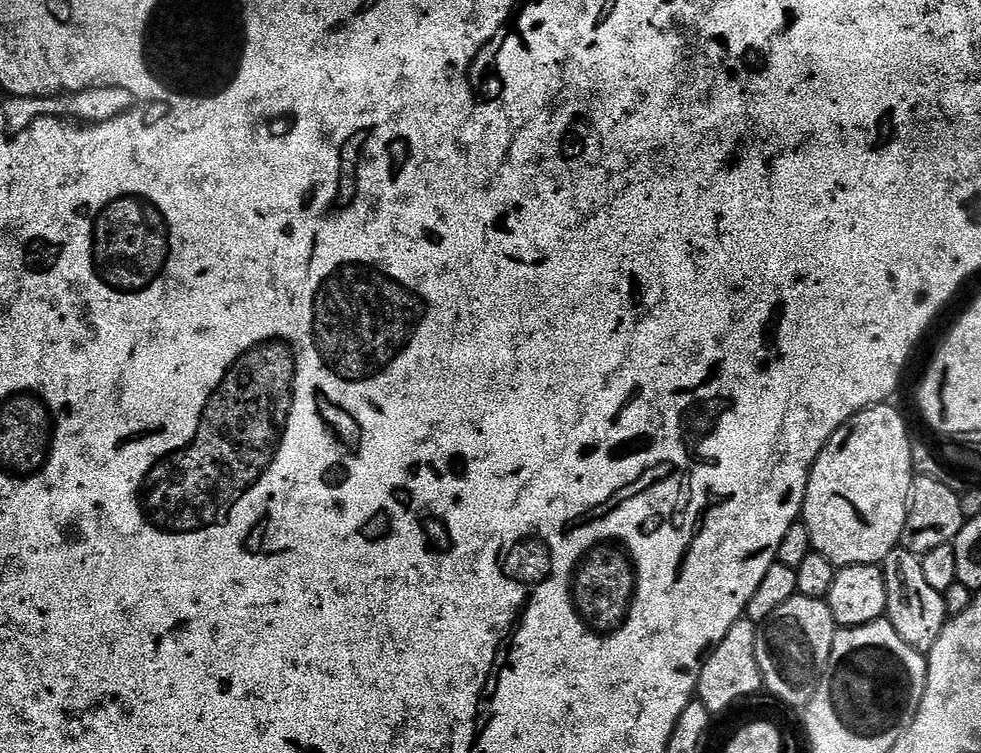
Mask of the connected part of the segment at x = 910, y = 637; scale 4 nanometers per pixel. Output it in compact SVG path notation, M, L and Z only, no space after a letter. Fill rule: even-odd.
M898 546L885 558L882 571L886 582L886 618L898 630L898 634L911 648L921 654L931 652L934 642L942 634L950 617L947 612L945 593L933 590L922 575L922 562L919 556Z

